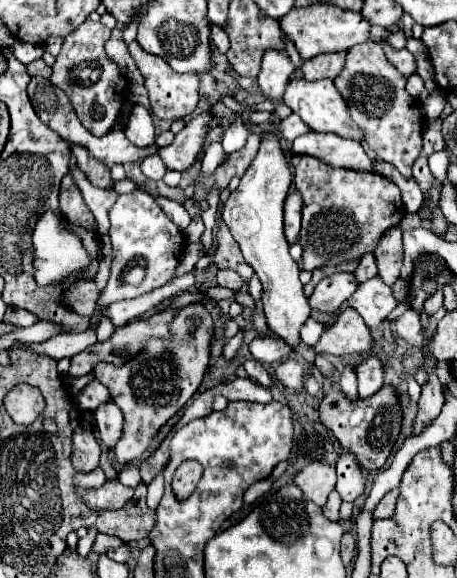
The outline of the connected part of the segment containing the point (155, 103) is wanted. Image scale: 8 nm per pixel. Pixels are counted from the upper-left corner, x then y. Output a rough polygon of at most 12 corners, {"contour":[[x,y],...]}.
{"contour":[[128,46],[144,76],[150,110],[180,120],[198,106],[198,76]]}

